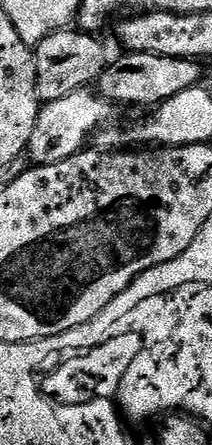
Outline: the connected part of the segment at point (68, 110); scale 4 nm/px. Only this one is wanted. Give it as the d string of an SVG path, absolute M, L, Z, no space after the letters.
M91 88L79 89L62 99L47 102L34 123L34 135L30 135L30 143L26 150L27 156L29 158L32 156L31 164L53 165L81 152L89 144L93 134L103 130L111 122L108 120L111 119L112 112L114 112L112 102Z

